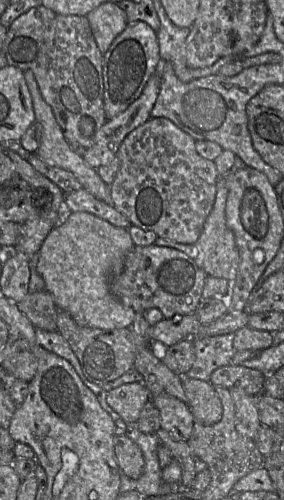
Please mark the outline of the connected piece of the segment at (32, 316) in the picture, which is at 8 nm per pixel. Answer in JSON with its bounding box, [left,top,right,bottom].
[17,290,58,331]

